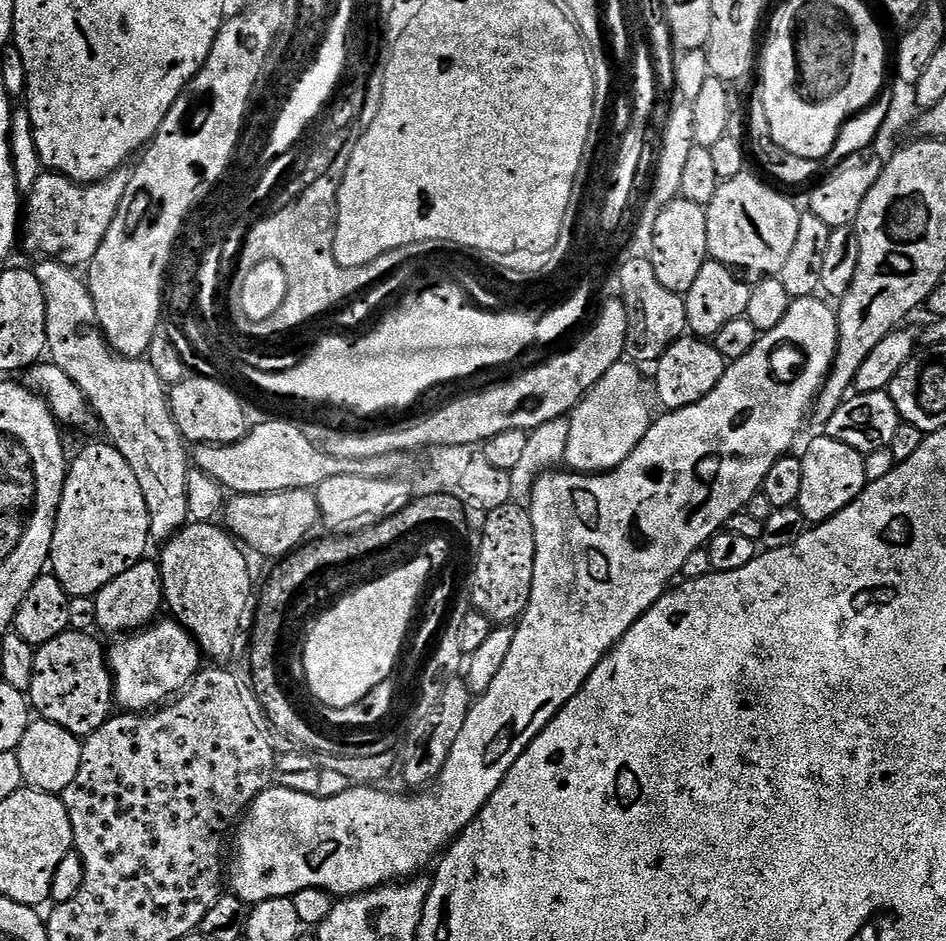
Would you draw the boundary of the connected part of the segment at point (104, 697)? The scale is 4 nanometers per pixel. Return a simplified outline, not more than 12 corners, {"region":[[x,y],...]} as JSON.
{"region":[[69,630],[39,645],[30,703],[87,738],[113,715],[106,648]]}

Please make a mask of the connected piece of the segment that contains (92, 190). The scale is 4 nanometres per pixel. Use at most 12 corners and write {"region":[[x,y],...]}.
{"region":[[121,170],[95,184],[38,177],[22,244],[91,265],[129,195]]}

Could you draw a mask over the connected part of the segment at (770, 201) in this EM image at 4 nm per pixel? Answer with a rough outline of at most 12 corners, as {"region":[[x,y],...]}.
{"region":[[751,174],[706,206],[708,254],[775,277],[801,209]]}

